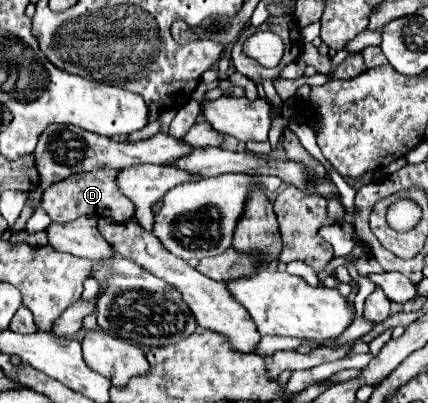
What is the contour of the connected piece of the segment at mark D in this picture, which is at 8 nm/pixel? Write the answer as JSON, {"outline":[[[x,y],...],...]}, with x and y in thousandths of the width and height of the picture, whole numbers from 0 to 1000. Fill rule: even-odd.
{"outline":[[[229,417],[224,427],[182,427],[178,437],[159,437],[159,447],[131,452],[98,481],[98,516],[126,551],[168,551],[187,536],[252,536],[285,556],[290,546],[313,536],[308,501],[280,481],[271,457],[266,417]]]}

